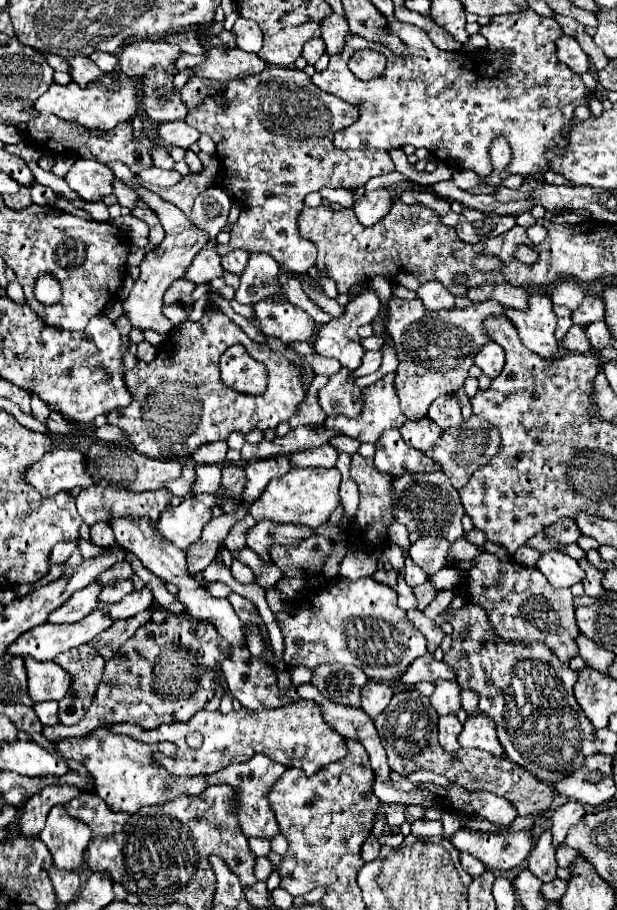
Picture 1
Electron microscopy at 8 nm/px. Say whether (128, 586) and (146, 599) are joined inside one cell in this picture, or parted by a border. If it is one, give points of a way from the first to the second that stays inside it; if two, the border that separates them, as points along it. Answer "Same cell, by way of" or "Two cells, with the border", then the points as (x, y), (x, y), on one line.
Two cells, with the border (99, 602), (107, 604), (119, 603), (122, 599), (124, 599), (126, 595), (129, 595), (130, 593), (132, 593), (132, 591), (135, 591)

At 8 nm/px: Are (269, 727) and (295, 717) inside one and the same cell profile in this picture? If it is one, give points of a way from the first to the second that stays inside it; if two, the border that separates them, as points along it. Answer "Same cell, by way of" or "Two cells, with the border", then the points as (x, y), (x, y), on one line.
Same cell, by way of (285, 731)

